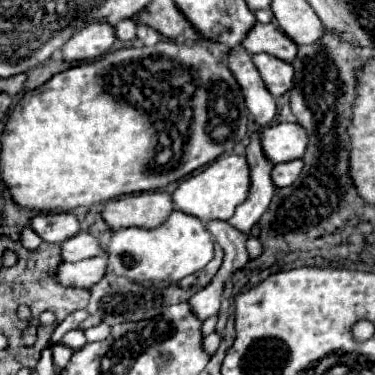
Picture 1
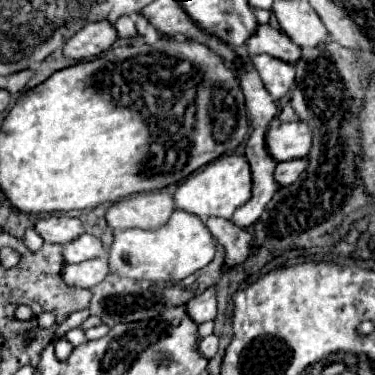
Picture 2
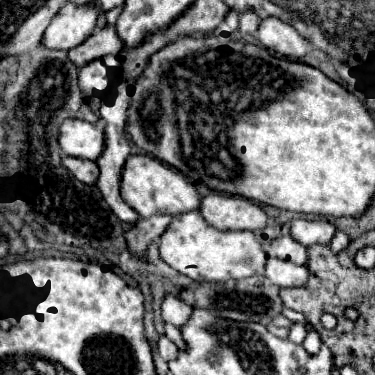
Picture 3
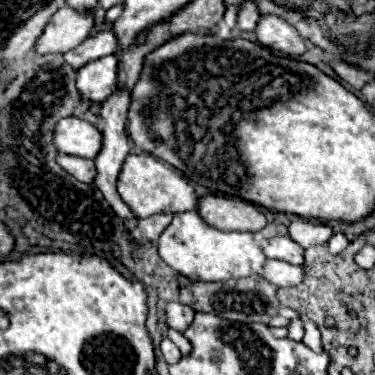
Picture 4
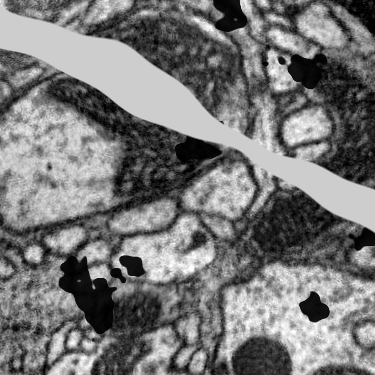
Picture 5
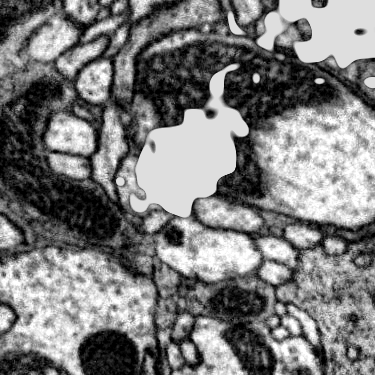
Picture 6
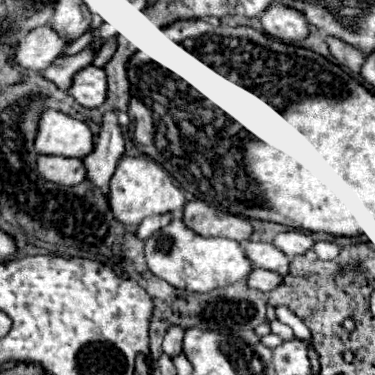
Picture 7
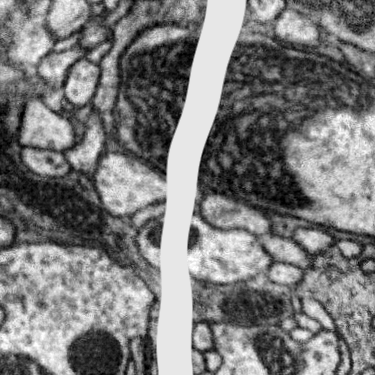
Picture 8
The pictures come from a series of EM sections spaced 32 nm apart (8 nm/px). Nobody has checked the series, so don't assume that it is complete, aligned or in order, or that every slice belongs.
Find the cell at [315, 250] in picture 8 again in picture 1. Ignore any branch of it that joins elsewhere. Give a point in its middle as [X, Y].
[56, 228]

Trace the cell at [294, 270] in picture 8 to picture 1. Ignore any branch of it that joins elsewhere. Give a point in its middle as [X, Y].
[83, 275]

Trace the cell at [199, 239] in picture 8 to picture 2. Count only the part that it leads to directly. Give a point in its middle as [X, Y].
[182, 245]

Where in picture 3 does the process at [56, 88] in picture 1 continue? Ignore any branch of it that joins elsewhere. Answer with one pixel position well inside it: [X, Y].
[229, 115]

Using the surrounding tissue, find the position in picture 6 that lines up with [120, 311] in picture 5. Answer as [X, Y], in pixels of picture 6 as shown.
[249, 301]

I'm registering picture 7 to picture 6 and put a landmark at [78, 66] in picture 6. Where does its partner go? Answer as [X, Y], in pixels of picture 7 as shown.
[72, 72]

